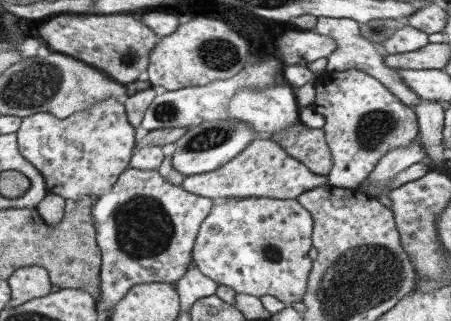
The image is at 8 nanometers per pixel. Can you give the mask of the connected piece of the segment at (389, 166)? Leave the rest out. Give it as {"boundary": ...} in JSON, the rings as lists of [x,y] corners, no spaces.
{"boundary":[[[417,132],[415,141],[407,147],[389,150],[377,161],[375,168],[368,174],[368,182],[372,186],[368,194],[371,198],[377,198],[380,193],[387,193],[387,190],[384,192],[386,182],[408,166],[423,160],[426,160],[425,147],[421,145],[421,136]]]}

